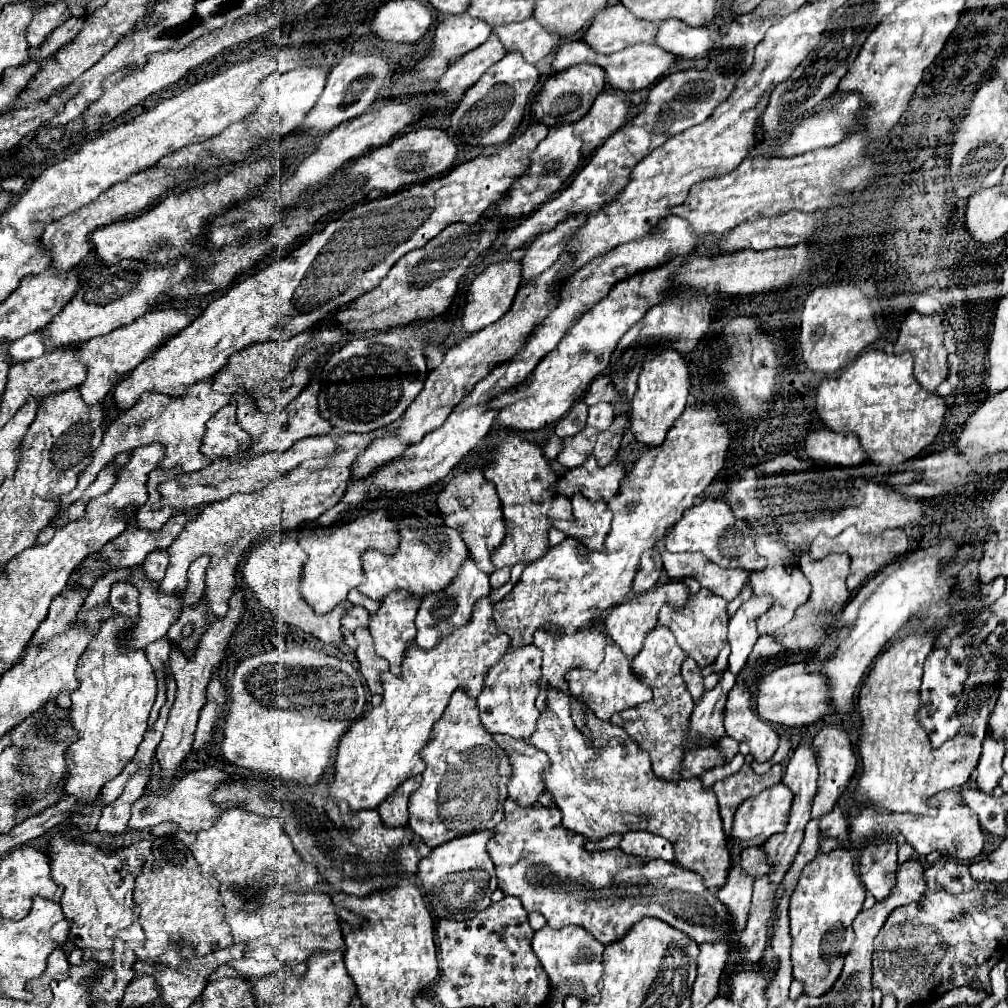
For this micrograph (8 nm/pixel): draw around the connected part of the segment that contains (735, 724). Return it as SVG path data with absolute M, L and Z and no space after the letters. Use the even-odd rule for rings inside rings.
M735 686L729 692L725 732L737 742L745 742L757 762L767 762L779 746L777 730L767 722L759 722L757 714L751 710L751 694L743 686Z

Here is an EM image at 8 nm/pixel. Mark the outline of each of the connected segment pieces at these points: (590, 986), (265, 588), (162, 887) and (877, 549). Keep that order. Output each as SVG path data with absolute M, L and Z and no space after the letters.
M565 926L561 930L555 928L541 928L533 936L533 952L539 958L541 966L551 978L551 984L563 994L563 996L577 996L583 1002L597 1002L599 1000L599 990L597 982L603 972L603 950L605 946L597 942L585 928L577 926Z
M279 532L271 538L261 540L251 554L247 556L247 562L243 564L243 580L247 582L247 586L253 590L253 594L257 596L257 600L269 608L277 618L285 620L291 626L301 628L303 632L315 636L321 642L327 644L337 644L343 640L341 634L341 618L347 616L347 612L351 610L351 602L345 600L341 604L337 604L337 608L333 608L327 614L317 614L301 596L299 592L299 582L303 576L303 566L307 562L307 554L301 550L301 546L297 544L297 536L295 532Z
M175 836L153 840L153 854L135 880L133 902L139 908L139 922L145 932L145 944L135 952L137 960L143 964L157 964L171 950L175 952L175 944L181 950L181 960L233 944L229 926L223 918L225 908L219 900L217 878L201 870L189 848Z
M847 528L845 532L841 532L837 538L827 538L827 536L817 536L817 540L813 540L811 548L809 548L809 556L813 558L825 558L827 554L831 552L845 552L851 556L851 572L849 572L849 578L847 578L847 588L851 592L855 592L857 588L861 588L875 572L879 572L885 564L893 562L895 558L903 556L907 552L907 546L909 546L909 540L905 536L903 530L889 530L885 532L883 536L877 536L877 538L871 538L871 536L861 536L855 528Z

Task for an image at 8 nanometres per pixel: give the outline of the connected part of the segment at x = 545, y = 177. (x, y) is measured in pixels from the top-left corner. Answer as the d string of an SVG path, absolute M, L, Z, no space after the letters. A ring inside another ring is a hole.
M563 124L549 130L547 138L529 154L529 160L531 164L525 170L525 176L519 176L511 184L511 188L507 190L507 200L495 208L499 220L519 218L535 212L541 204L545 204L551 198L551 194L559 192L563 182L573 174L581 160L581 140L573 134L573 124Z

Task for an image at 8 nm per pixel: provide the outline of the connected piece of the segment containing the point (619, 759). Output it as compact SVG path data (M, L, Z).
M549 690L547 692L547 710L541 712L539 724L535 734L527 740L531 746L541 748L547 752L551 766L545 772L545 784L547 792L553 794L557 808L563 812L563 826L575 834L585 836L587 840L603 840L609 836L623 836L627 832L643 830L651 834L659 834L667 838L673 844L675 850L675 864L681 868L687 868L695 874L699 874L707 888L721 888L727 880L727 868L731 864L729 848L725 848L725 832L719 816L719 806L715 792L701 786L699 778L681 780L681 782L667 782L663 778L657 778L651 772L651 760L645 750L641 750L623 728L611 724L609 720L603 722L595 718L593 714L587 716L587 726L593 732L593 740L587 740L581 736L581 732L575 728L571 720L571 700L567 692Z

